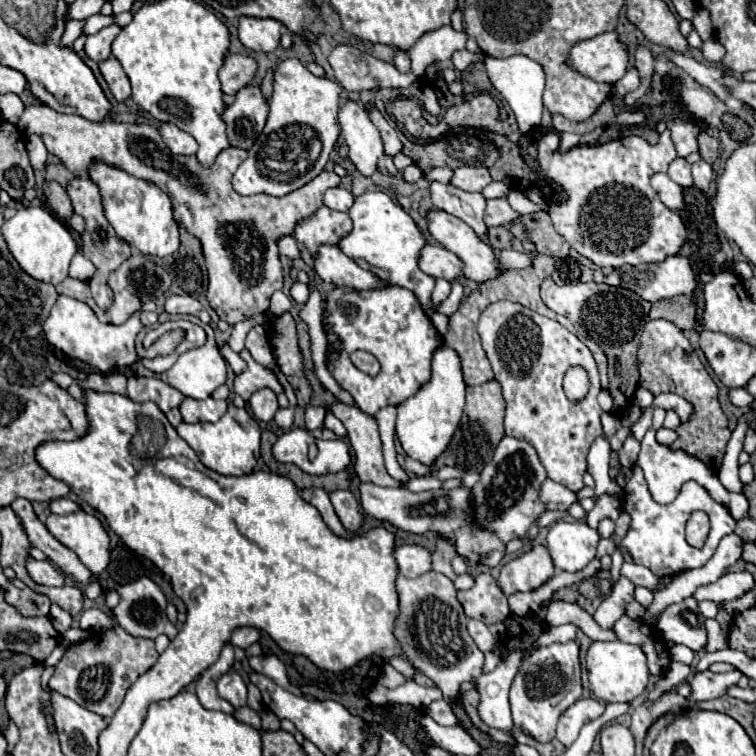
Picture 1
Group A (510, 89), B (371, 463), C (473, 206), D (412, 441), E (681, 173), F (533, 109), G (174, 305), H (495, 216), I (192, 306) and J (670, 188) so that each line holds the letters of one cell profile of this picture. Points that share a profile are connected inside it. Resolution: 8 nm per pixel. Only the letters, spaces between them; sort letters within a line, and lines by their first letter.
A F
B
C
D
E
G I
H
J

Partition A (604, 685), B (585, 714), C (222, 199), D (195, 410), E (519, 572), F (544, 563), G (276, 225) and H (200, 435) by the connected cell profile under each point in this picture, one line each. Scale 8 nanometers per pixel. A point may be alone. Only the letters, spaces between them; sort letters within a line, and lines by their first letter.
A
B
C G
D
E F
H

